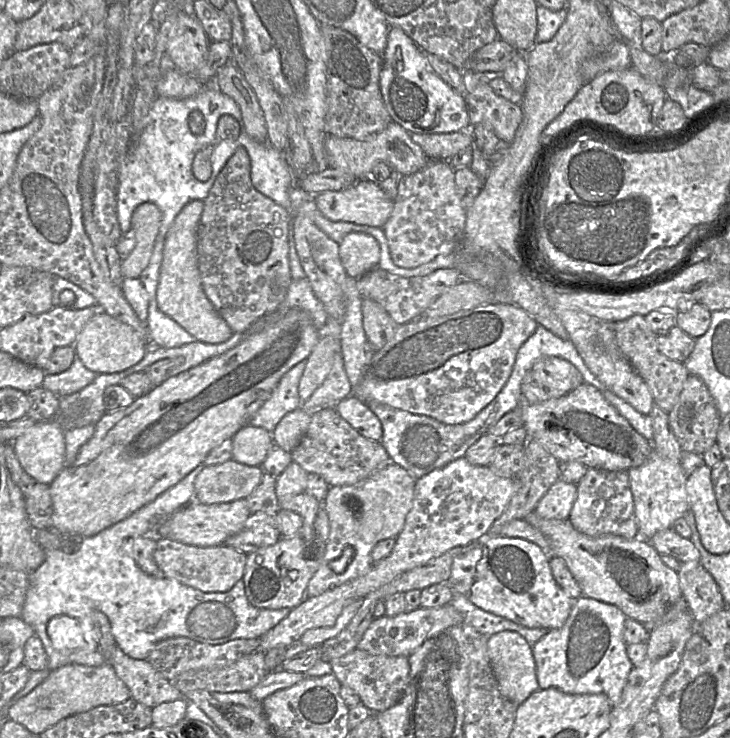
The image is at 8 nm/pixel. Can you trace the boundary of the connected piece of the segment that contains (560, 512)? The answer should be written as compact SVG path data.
M559 479L540 499L534 511L545 519L568 520L576 496L576 485Z

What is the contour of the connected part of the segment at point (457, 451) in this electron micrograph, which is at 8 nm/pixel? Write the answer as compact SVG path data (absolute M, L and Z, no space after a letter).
M514 363L511 374L496 397L468 422L449 425L425 415L414 414L378 402L367 402L368 407L381 422L381 444L390 461L404 468L415 479L463 457L467 449L486 435L489 429L506 413L519 407L522 402L521 383L528 369L519 374L519 364Z

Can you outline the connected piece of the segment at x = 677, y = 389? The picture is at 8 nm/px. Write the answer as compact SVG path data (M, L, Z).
M634 315L628 319L609 324L612 324L619 350L650 389L654 403L669 413L676 405L684 382L689 376L684 363L671 360L659 351L658 335L650 329L644 316Z

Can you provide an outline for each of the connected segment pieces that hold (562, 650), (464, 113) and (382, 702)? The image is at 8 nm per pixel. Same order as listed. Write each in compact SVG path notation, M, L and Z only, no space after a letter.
M583 595L574 600L565 623L560 628L548 630L532 646L539 688L547 689L553 687L568 694L603 693L607 696L612 707L618 704L633 667L627 656L627 643L623 636L626 619L626 615L615 605Z
M390 27L382 54L380 90L392 119L409 133L461 132L470 123L464 95L457 93L433 70L422 49L401 29Z
M357 647L346 655L331 660L330 665L332 674L341 685L353 689L371 713L382 712L402 698L410 671L408 656L372 655Z

